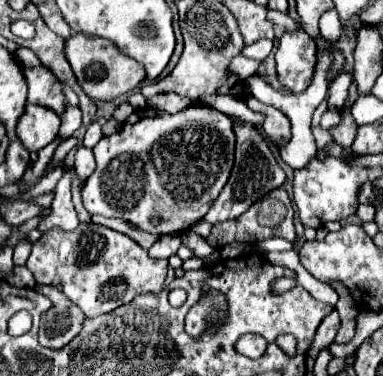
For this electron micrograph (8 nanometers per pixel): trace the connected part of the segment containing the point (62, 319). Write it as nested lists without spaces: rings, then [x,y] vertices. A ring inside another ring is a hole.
[[[37,285],[37,289],[53,301],[53,309],[41,317],[39,343],[47,349],[63,349],[81,331],[85,315],[57,287]]]

